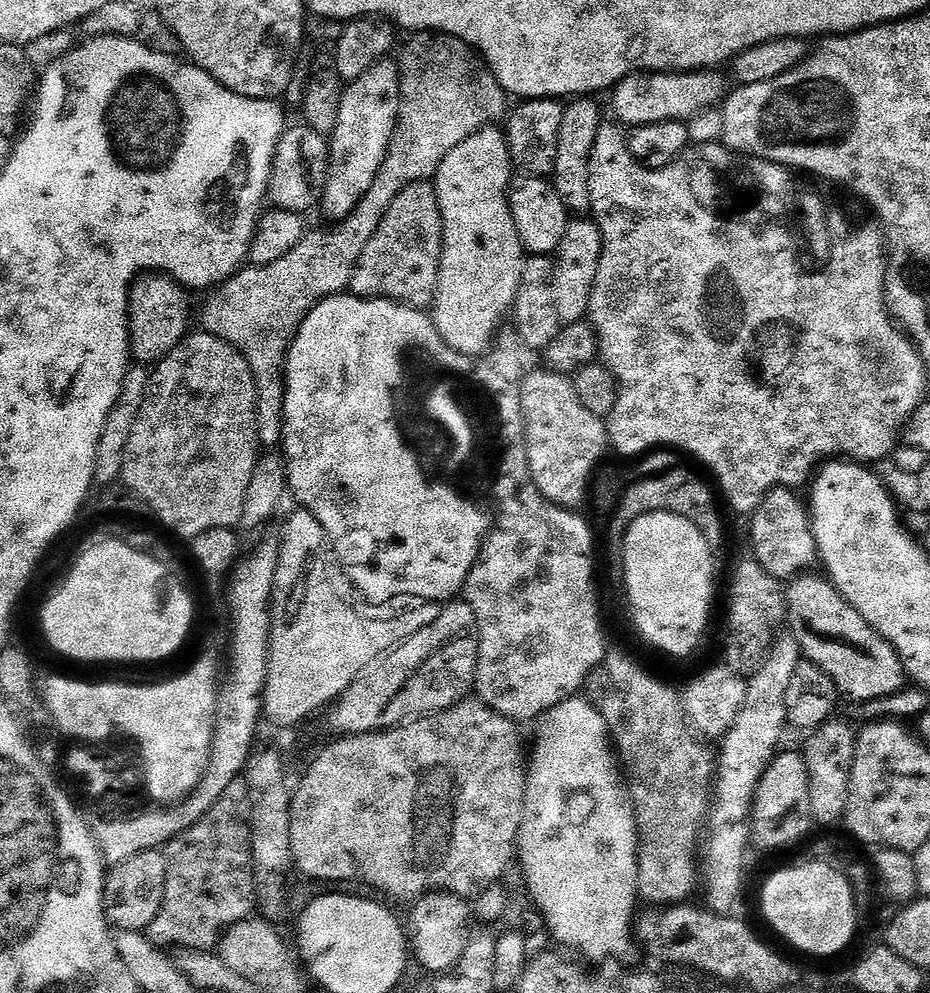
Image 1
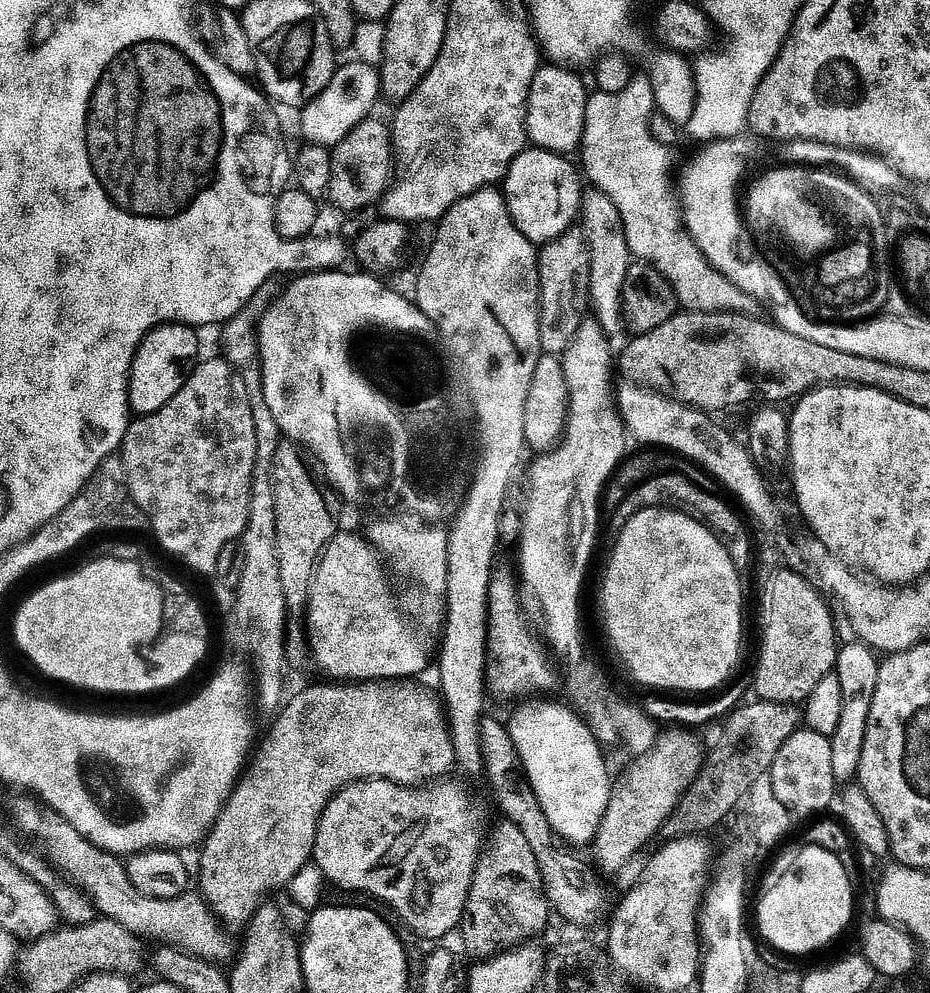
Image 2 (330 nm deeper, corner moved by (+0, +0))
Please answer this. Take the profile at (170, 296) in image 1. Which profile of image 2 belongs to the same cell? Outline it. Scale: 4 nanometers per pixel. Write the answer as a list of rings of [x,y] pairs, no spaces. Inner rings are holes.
[[[162,324],[144,337],[128,379],[128,406],[137,417],[162,410],[162,406],[166,406],[166,402],[170,402],[170,398],[184,388],[201,359],[200,340],[196,332],[195,327],[186,324]]]

